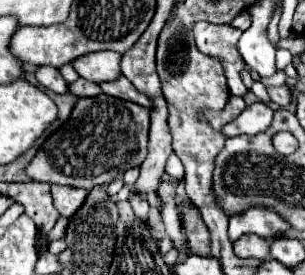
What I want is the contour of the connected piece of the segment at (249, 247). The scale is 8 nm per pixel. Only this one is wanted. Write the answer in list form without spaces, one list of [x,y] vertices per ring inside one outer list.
[[[244,235],[234,243],[234,253],[238,257],[254,257],[254,259],[270,259],[270,245],[266,239],[258,235]]]

